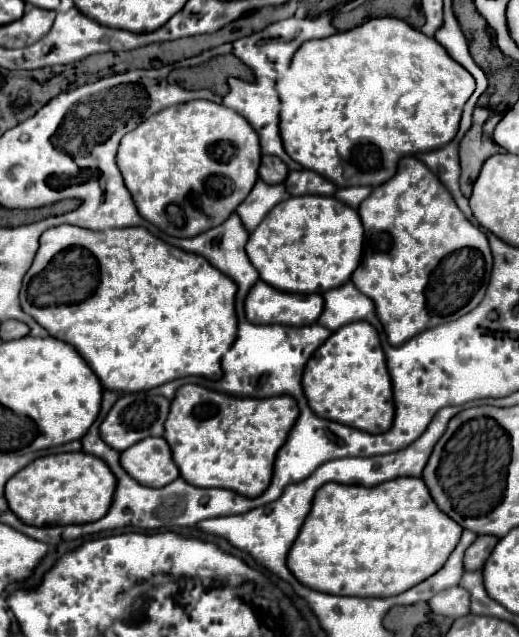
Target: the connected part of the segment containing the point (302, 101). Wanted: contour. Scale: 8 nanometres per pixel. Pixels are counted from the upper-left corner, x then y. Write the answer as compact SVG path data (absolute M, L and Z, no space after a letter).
M373 18L353 30L337 32L337 34L333 34L329 38L321 38L321 40L309 40L295 52L289 72L277 82L277 92L279 92L279 100L281 100L281 118L279 118L281 120L279 122L281 140L283 140L285 152L295 162L299 162L307 170L315 170L317 174L323 174L323 178L335 182L337 186L381 186L395 174L397 160L401 156L413 154L413 152L435 150L435 148L451 142L451 138L455 138L463 106L469 100L469 96L473 94L473 90L475 90L475 80L471 78L471 74L467 74L467 70L463 70L463 66L459 66L447 54L447 50L443 50L443 46L439 46L439 42L435 42L435 38L425 36L423 32L411 28L407 22L403 22L399 18Z

